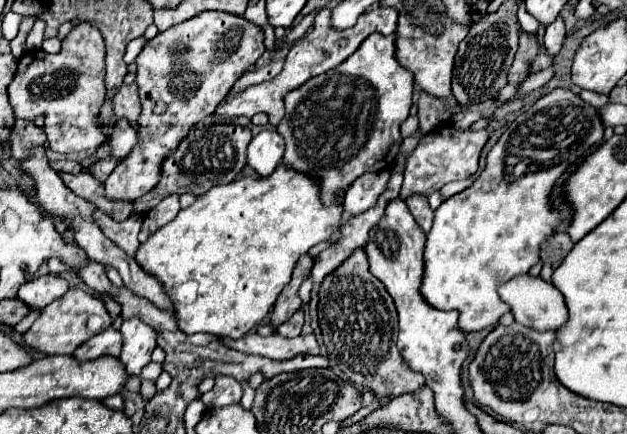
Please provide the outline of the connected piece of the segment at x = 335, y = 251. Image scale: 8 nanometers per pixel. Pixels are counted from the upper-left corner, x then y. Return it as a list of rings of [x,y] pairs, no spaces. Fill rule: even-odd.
[[[391,172],[391,178],[389,178],[389,182],[387,182],[387,188],[385,188],[385,192],[379,196],[377,204],[371,206],[369,210],[357,214],[357,216],[351,216],[347,222],[341,224],[341,228],[339,228],[339,238],[337,238],[327,250],[323,250],[323,252],[315,258],[315,264],[313,264],[313,270],[311,270],[311,276],[313,276],[313,284],[315,284],[315,286],[319,286],[321,280],[323,280],[329,272],[333,272],[333,268],[337,268],[337,264],[341,264],[347,256],[351,256],[355,248],[363,248],[363,246],[365,246],[365,240],[369,238],[369,230],[371,230],[371,228],[377,224],[377,220],[383,216],[385,206],[399,196],[401,182],[403,182],[403,174]]]

